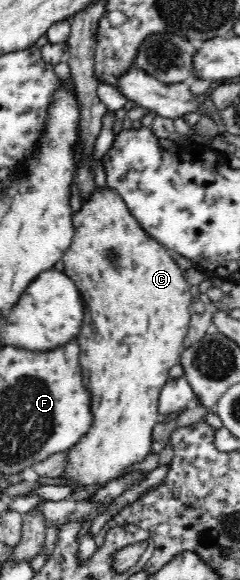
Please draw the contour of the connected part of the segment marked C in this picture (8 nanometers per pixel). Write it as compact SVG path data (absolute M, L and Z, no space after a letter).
M96 186L95 190L84 199L81 208L73 213L72 224L74 226L73 244L66 250L67 254L63 256L63 264L65 275L71 277L75 286L79 288L83 300L85 300L85 318L83 318L83 326L79 332L79 346L81 346L81 364L83 364L83 380L86 387L91 393L91 410L93 413L93 425L79 443L75 444L69 450L69 464L66 468L66 476L77 483L78 488L83 486L91 486L94 484L106 485L109 481L117 479L123 468L135 464L135 462L143 462L147 454L151 454L151 436L154 426L160 419L158 411L158 400L163 385L170 379L170 368L177 364L183 349L183 338L189 328L189 321L193 311L191 310L192 297L195 289L187 283L184 270L172 257L171 251L167 250L161 243L158 243L153 237L147 234L147 231L139 225L139 222L132 216L126 202L121 195L110 186Z

